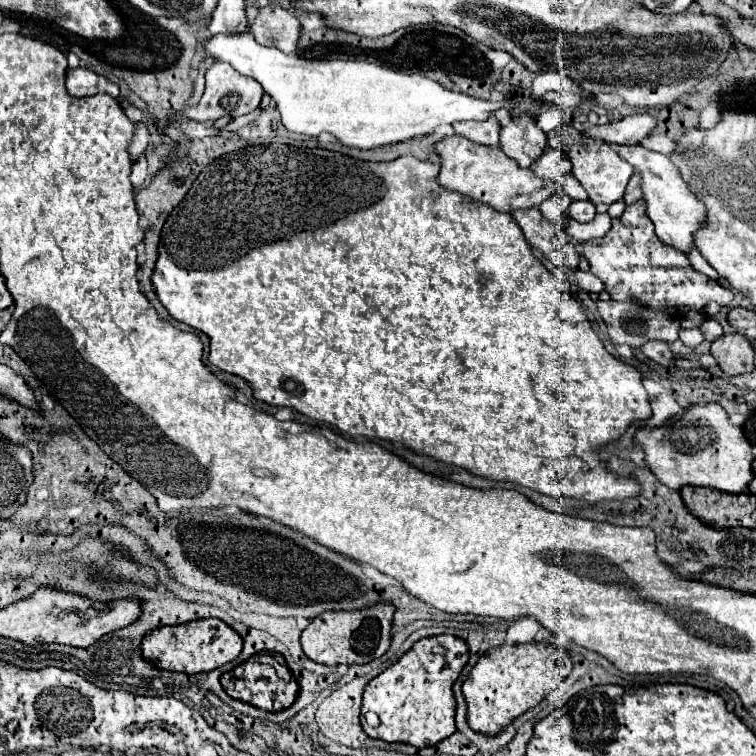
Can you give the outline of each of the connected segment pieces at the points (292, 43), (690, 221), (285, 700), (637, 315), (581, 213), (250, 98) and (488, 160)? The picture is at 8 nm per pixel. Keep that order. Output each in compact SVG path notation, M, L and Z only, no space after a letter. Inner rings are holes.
M268 2L266 6L258 8L250 32L254 34L258 44L274 46L290 54L294 52L298 42L300 22L280 2Z
M610 144L616 148L616 152L620 154L620 158L628 164L632 164L634 170L640 172L642 176L642 192L644 192L644 202L646 202L646 212L650 216L650 220L656 226L656 234L662 242L688 252L688 248L694 244L694 232L698 228L702 228L704 224L704 216L706 216L706 208L700 200L696 200L696 196L690 192L688 184L680 178L680 172L676 166L670 164L670 160L666 156L662 156L660 152L648 150L640 144L626 144L626 146L618 146L618 144Z
M250 658L246 660L244 664L236 666L234 670L226 672L222 678L220 678L224 690L228 696L236 698L236 700L242 700L242 702L248 702L256 708L262 708L262 710L268 710L268 712L280 712L280 710L286 710L294 704L294 700L298 698L298 682L292 678L290 682L284 682L282 678L278 678L274 666L270 664L262 664L258 662L258 658Z
M598 300L598 312L608 326L610 340L614 344L628 344L632 348L642 346L648 340L664 340L664 342L674 342L678 340L678 330L680 322L678 318L666 314L666 312L654 312L644 306L636 306L630 302L618 302L618 300Z
M574 200L568 212L570 212L570 218L578 222L590 222L596 216L596 206L590 200Z
M214 62L208 70L206 70L206 90L202 100L196 106L188 107L186 114L192 120L202 122L202 120L218 120L222 116L242 116L252 112L254 108L258 108L260 98L262 98L264 90L260 88L260 84L256 80L252 80L250 76L242 76L238 74L228 62Z
M454 134L436 142L434 152L440 156L438 182L442 184L442 188L484 202L498 212L538 208L546 198L560 190L556 182L534 176L530 168L520 168L516 160L506 156L500 146L488 148L482 144L472 144L470 140L464 140L464 136Z

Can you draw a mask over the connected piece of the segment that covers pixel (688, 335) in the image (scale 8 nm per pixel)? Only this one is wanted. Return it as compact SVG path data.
M682 328L680 330L680 340L686 344L686 346L690 346L690 348L694 348L694 346L698 346L700 342L704 342L704 336L702 336L702 332L698 330L698 328Z

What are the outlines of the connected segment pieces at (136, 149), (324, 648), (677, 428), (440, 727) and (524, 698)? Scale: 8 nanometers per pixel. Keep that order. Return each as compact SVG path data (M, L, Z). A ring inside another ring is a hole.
M142 124L142 126L138 128L134 140L132 140L132 146L130 146L130 158L136 160L136 158L146 150L146 144L148 144L148 130L146 130L146 126Z
M380 602L372 608L360 608L356 612L322 612L314 620L310 620L308 628L302 632L302 650L314 662L328 666L368 664L390 648L394 612L396 608L390 602Z
M694 404L686 412L670 418L664 426L640 426L634 444L644 450L652 474L672 490L680 490L682 486L710 486L740 494L752 480L752 446L742 430L728 422L720 404Z
M440 634L440 636L428 636L428 638L418 640L396 664L392 664L390 668L386 668L382 674L378 674L374 680L370 680L366 684L364 700L362 700L364 732L372 738L380 738L380 740L386 740L386 742L404 742L404 744L412 744L412 746L418 746L418 748L434 746L440 740L454 734L454 730L456 730L456 726L454 726L456 698L454 698L454 692L452 692L452 686L454 686L456 678L460 676L462 668L466 666L466 662L468 662L468 646L462 638ZM366 712L376 712L382 720L380 726L374 728L372 732L366 728L366 720L364 720Z
M552 642L502 644L488 650L466 678L462 692L468 702L468 724L488 736L498 734L516 716L534 708L572 670L570 656Z

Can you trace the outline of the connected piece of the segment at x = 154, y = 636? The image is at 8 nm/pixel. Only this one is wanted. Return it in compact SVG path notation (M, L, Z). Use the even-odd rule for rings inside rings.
M200 618L200 620L190 620L186 624L162 626L158 630L148 632L148 636L144 636L142 640L142 654L150 664L154 664L160 670L186 672L186 674L216 670L236 660L242 648L244 640L240 640L240 634L218 618Z

